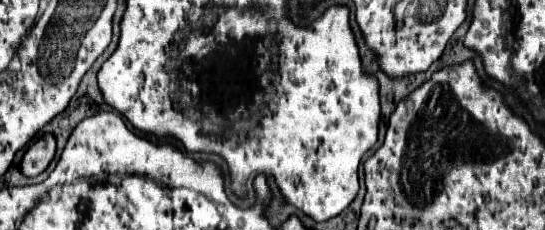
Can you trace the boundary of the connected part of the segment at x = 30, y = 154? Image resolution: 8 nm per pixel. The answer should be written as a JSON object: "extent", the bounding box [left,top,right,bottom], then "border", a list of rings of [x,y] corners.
{"extent":[19,134,55,178],"border":[[[45,134],[43,138],[37,140],[37,144],[31,144],[27,148],[25,156],[21,158],[19,170],[27,178],[39,176],[49,166],[49,162],[53,160],[53,154],[55,154],[55,138],[51,134]]]}

